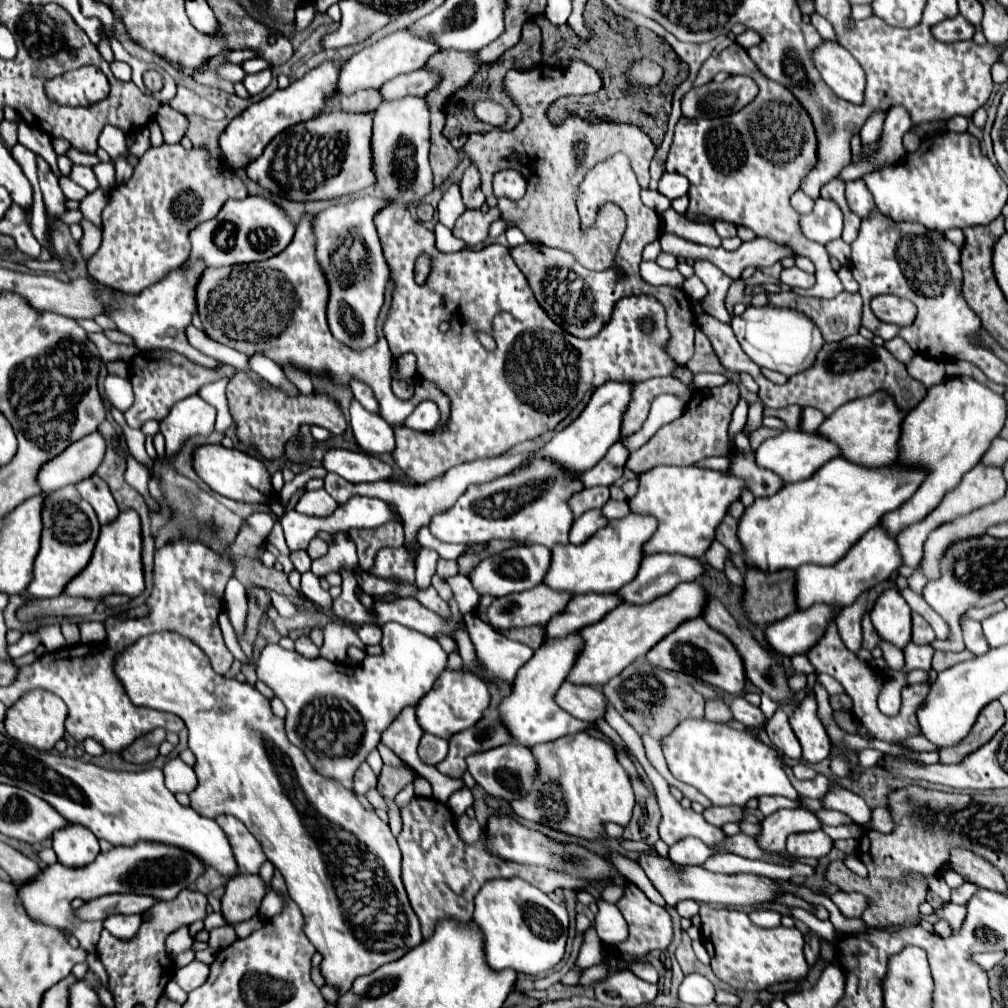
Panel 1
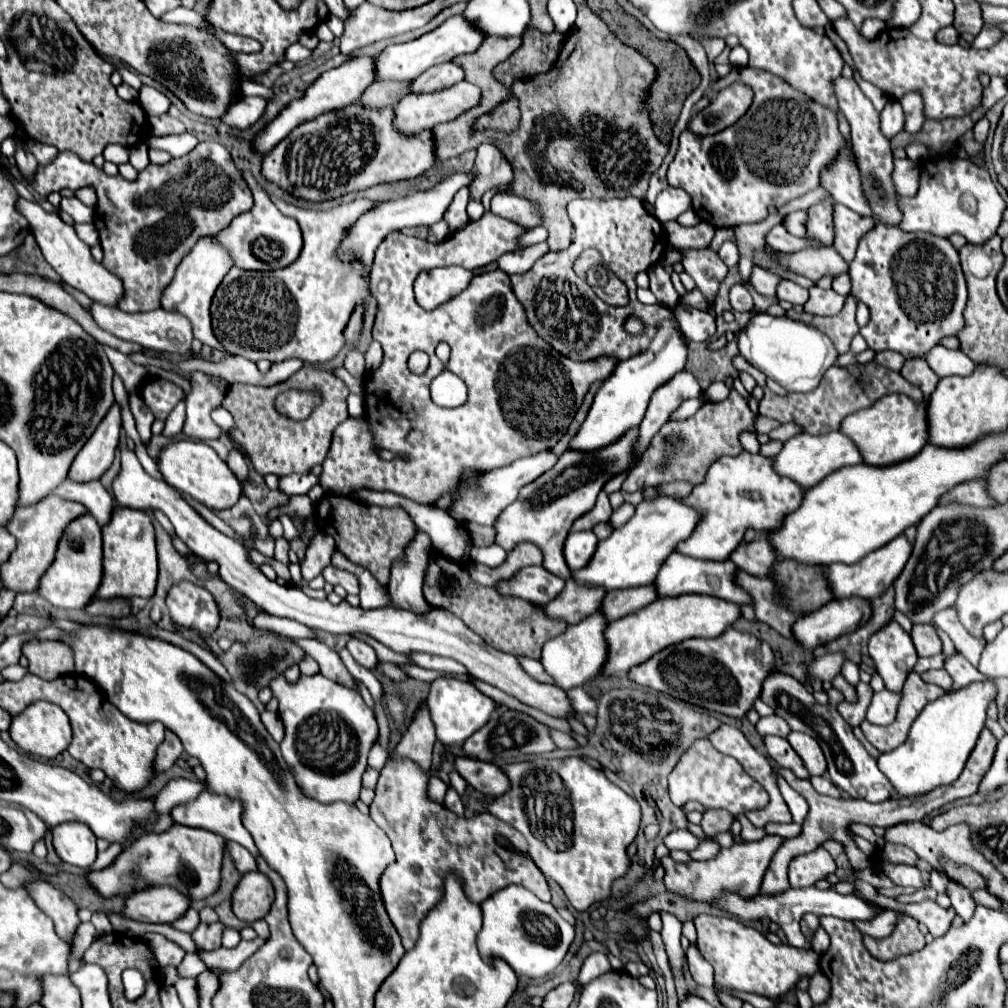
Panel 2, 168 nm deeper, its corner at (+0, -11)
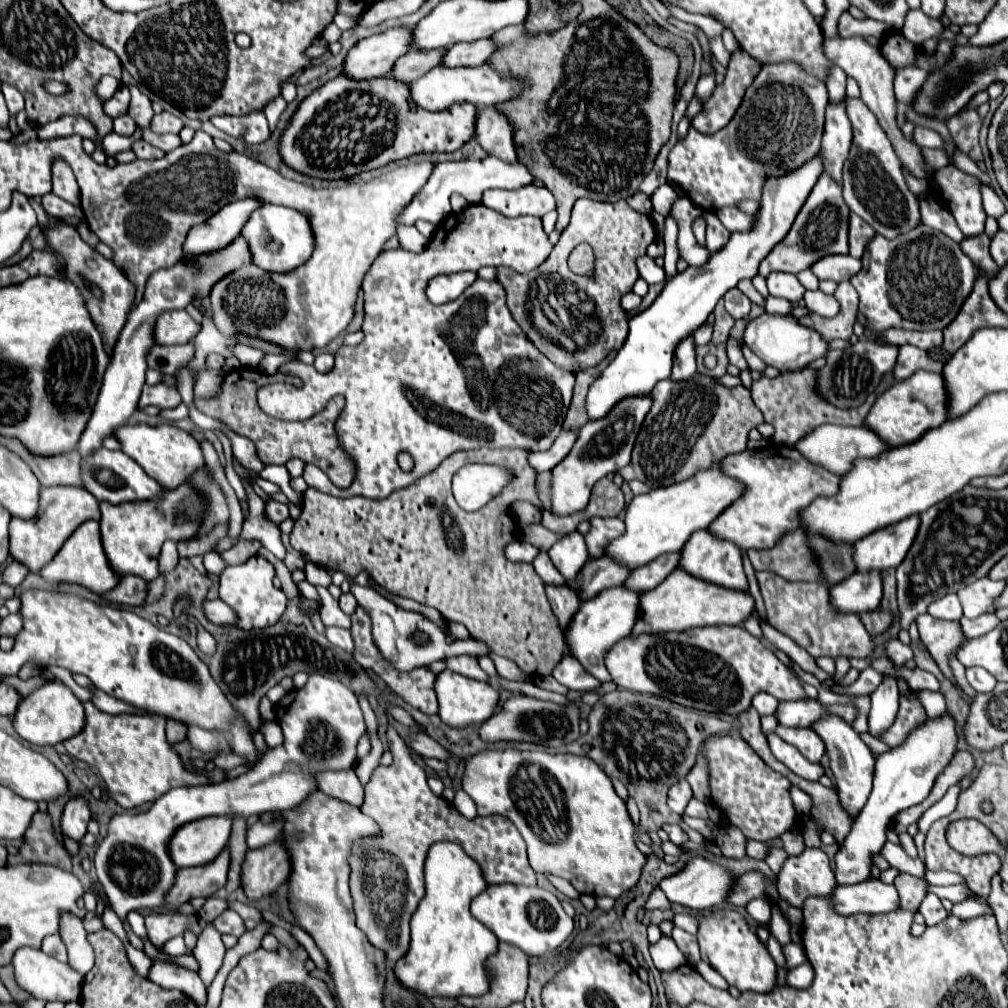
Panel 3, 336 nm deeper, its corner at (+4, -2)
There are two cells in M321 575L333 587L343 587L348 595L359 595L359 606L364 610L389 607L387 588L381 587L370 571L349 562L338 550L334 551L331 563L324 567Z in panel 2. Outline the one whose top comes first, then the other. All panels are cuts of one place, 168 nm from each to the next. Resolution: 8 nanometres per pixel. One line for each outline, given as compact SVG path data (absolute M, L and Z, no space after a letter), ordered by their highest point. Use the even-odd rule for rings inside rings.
M336 550L331 557L331 565L338 567L338 569L344 569L347 572L354 574L359 580L360 584L360 607L364 610L378 609L382 607L389 607L389 598L387 588L381 587L372 576L370 571L363 569L355 563L349 562L349 559L341 556L340 551Z
M331 563L324 567L321 575L326 583L330 583L333 587L337 585L343 587L348 595L359 595L360 593L360 584L357 577L344 569L341 570L338 567L334 567Z

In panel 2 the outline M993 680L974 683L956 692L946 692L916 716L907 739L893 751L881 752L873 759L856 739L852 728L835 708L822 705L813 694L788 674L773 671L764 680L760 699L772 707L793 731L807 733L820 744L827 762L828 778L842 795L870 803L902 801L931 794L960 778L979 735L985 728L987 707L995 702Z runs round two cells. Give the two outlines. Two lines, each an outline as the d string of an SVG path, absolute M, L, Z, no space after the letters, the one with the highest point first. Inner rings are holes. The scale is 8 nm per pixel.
M777 669L764 680L759 698L772 707L775 715L786 720L793 731L807 733L816 739L826 758L826 775L834 782L836 788L841 790L842 795L870 803L882 803L890 800L893 787L890 786L884 773L880 771L877 760L869 755L864 745L854 736L853 727L846 723L835 708L829 707L829 704L818 703L812 695L804 688L803 683Z
M993 680L974 683L956 692L946 692L916 716L907 739L893 751L881 752L877 764L893 792L890 801L919 798L960 778L979 735L985 728L987 707L995 702Z

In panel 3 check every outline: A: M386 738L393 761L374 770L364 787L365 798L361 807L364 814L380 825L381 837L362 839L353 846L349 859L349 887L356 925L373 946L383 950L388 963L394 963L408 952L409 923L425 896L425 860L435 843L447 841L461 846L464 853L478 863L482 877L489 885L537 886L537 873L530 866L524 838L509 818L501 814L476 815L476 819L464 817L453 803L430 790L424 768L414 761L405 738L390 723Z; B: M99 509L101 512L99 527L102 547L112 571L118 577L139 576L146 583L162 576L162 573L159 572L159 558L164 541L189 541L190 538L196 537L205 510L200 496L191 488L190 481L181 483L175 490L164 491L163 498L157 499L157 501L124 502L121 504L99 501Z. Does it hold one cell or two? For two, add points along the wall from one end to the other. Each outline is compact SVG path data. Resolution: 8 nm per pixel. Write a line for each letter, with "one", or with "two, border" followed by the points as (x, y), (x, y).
A: one
B: one

